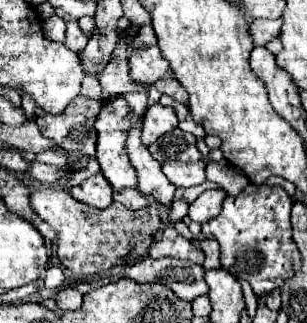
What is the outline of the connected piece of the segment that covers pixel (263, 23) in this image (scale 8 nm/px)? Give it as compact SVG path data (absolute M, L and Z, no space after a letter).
M254 19L250 23L250 35L254 45L266 45L270 39L280 35L280 27L282 27L282 19L274 19L274 21L266 21L266 19Z

